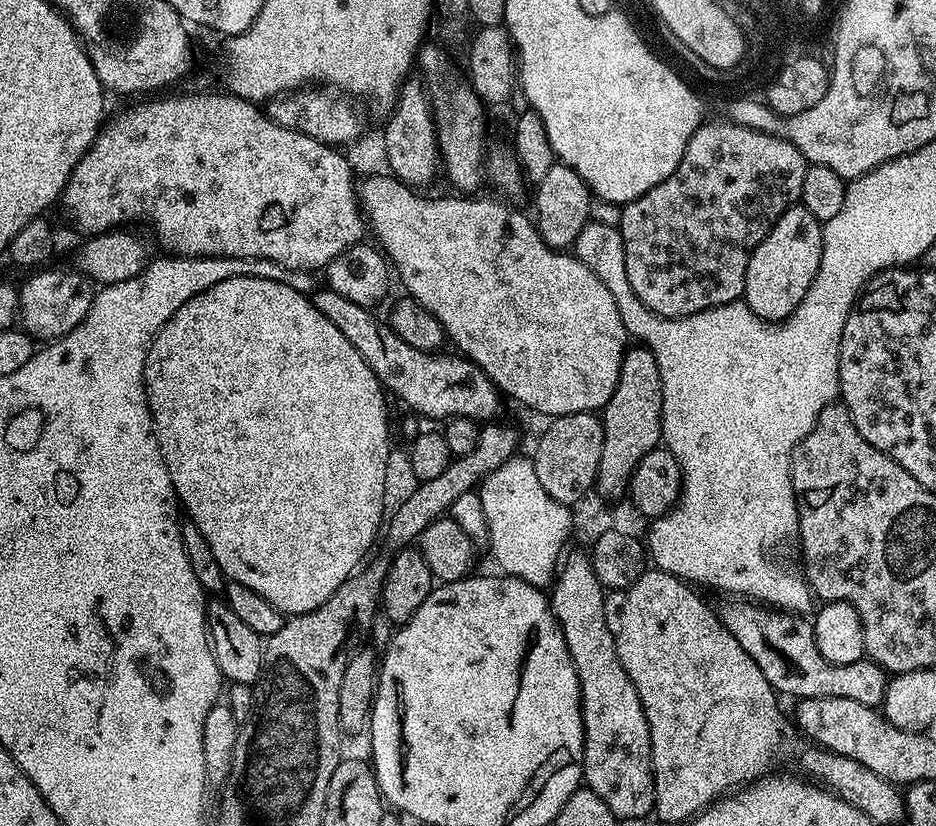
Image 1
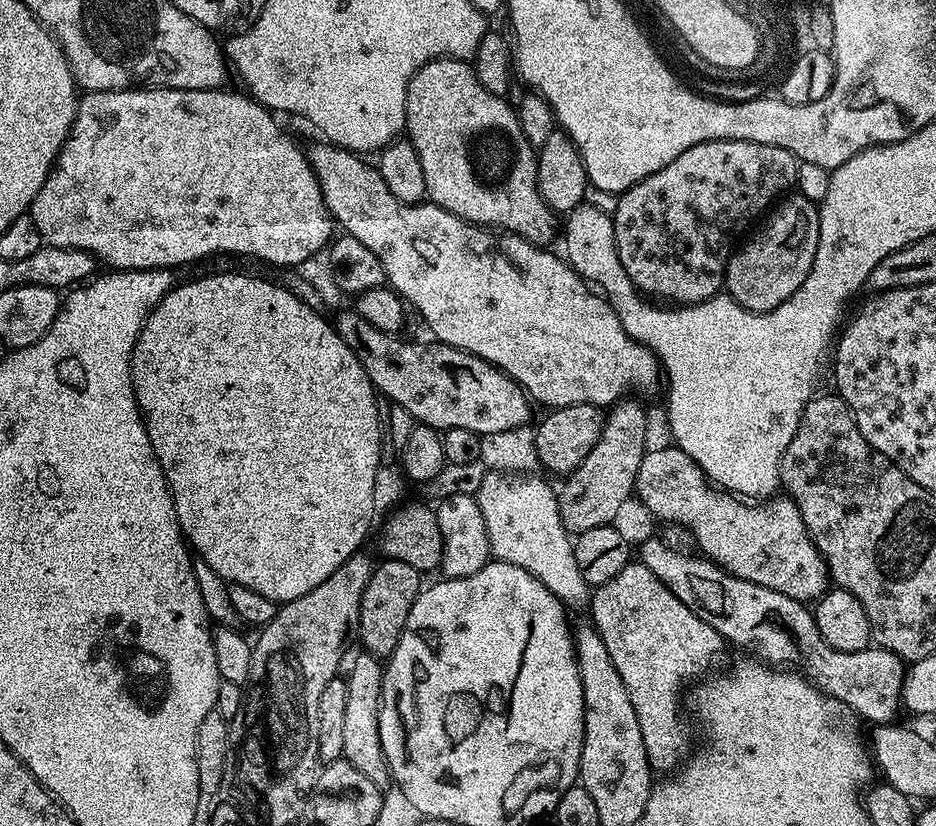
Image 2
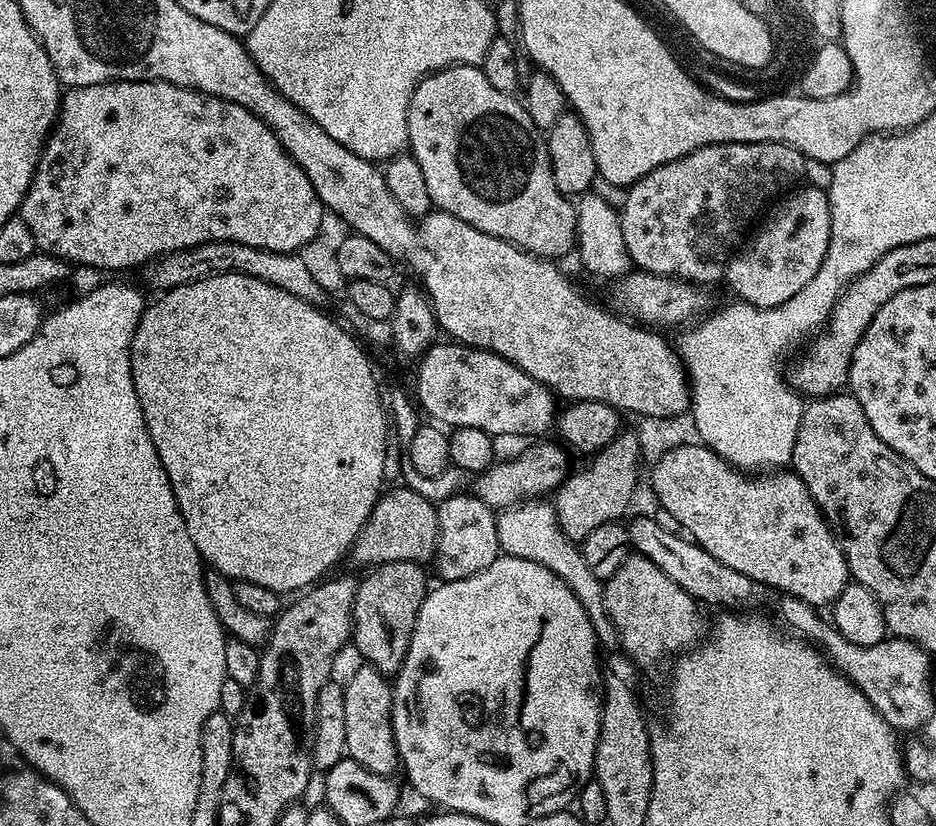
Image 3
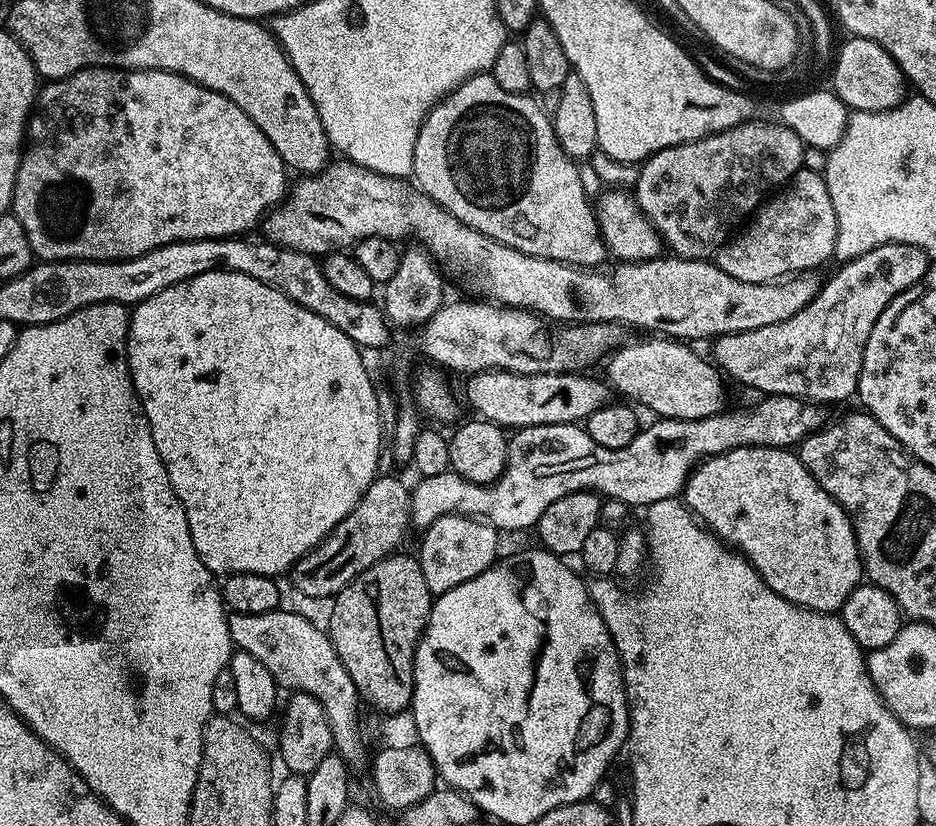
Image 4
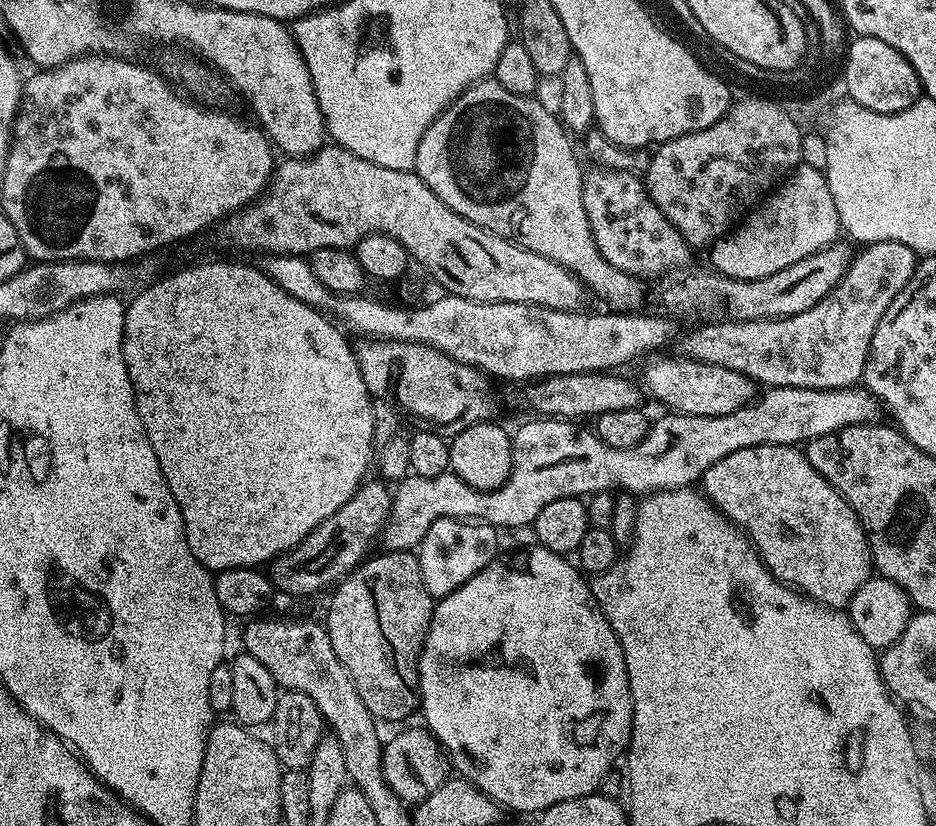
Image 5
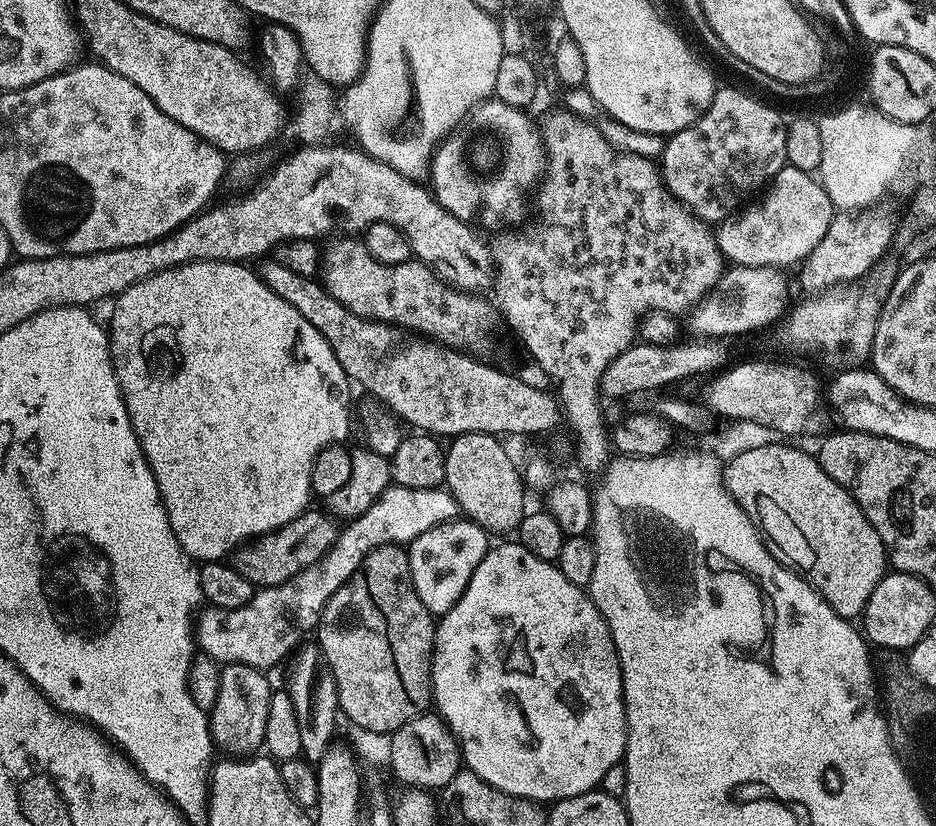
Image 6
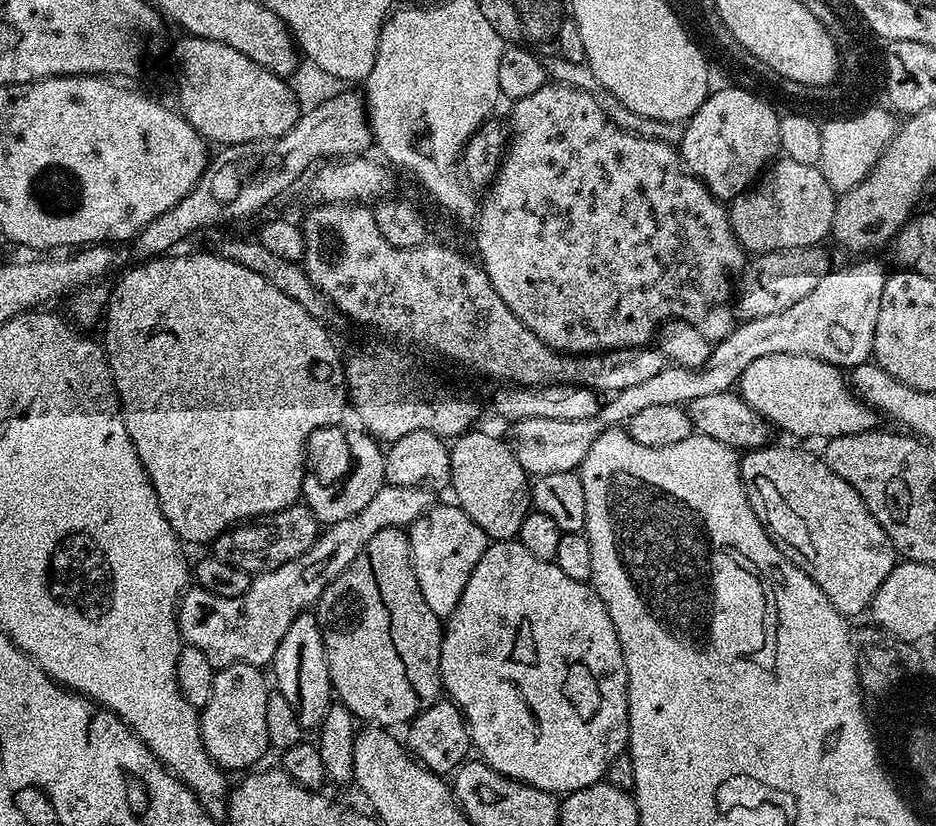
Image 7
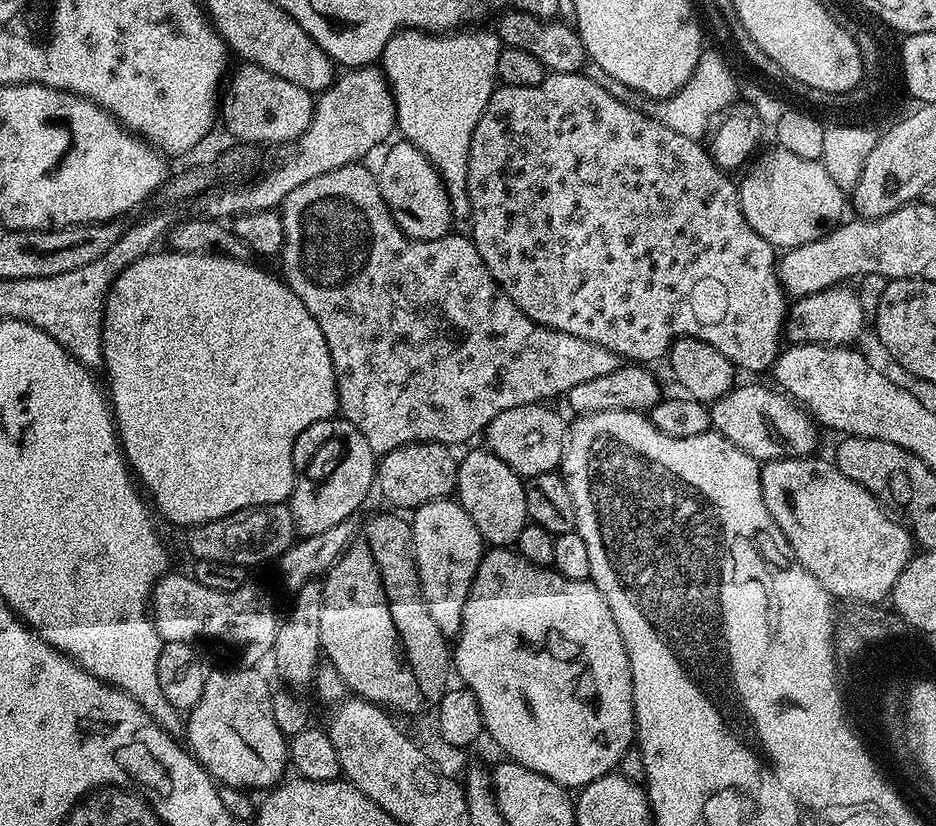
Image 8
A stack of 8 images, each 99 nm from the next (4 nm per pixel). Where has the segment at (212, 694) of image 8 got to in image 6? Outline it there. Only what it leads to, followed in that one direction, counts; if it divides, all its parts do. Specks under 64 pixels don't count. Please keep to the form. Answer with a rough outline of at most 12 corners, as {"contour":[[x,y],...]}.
{"contour":[[246,664],[220,669],[213,741],[232,754],[264,742],[273,685]]}

